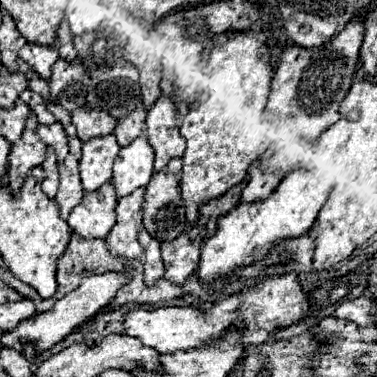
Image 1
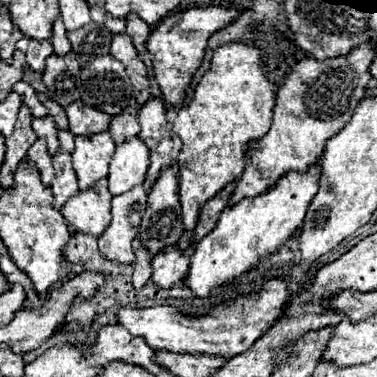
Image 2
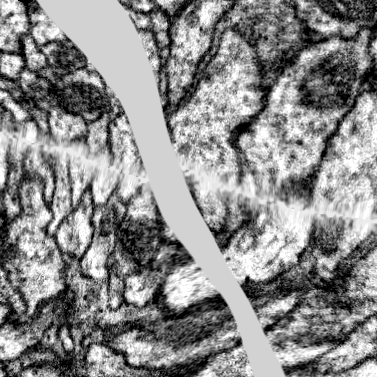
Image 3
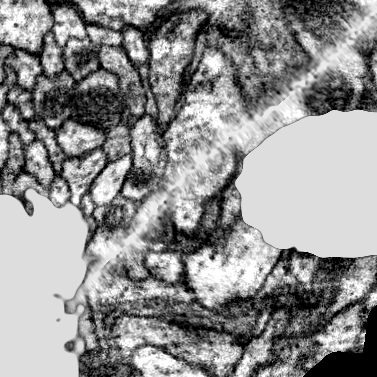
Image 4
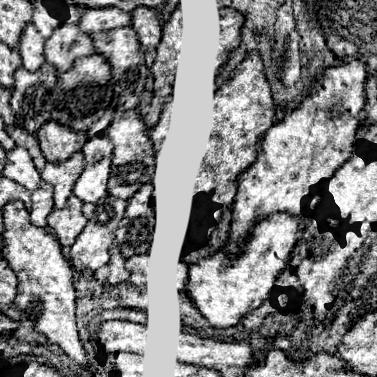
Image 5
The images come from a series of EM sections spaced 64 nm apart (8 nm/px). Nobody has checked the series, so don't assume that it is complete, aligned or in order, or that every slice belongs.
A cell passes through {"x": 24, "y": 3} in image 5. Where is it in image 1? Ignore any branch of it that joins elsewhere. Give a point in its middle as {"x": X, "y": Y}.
{"x": 39, "y": 7}

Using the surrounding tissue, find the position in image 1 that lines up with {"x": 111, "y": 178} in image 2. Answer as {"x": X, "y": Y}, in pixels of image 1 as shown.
{"x": 114, "y": 183}

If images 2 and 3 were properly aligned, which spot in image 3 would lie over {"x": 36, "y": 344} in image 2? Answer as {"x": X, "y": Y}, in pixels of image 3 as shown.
{"x": 25, "y": 352}

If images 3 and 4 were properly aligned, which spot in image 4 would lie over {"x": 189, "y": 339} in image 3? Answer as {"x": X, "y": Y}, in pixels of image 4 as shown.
{"x": 227, "y": 323}

